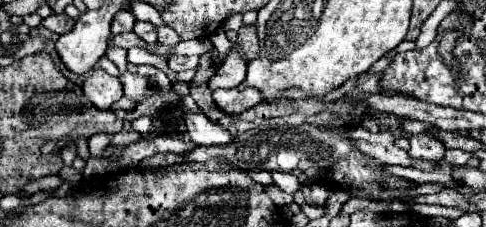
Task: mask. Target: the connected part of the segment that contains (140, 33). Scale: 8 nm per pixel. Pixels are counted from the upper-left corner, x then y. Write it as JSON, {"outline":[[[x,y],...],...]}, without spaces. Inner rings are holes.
{"outline":[[[136,20],[133,31],[138,37],[147,41],[147,43],[155,43],[158,41],[155,27],[150,22]]]}

